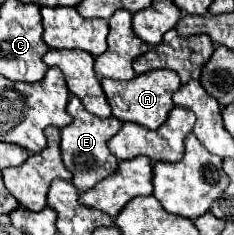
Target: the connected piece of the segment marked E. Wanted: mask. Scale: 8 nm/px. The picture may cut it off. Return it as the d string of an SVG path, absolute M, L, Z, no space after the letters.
M73 96L67 104L67 114L73 116L73 122L69 126L65 126L61 130L61 156L63 156L63 164L65 168L73 174L73 186L79 192L85 192L89 188L93 188L97 182L101 182L103 178L111 176L117 168L117 158L109 152L107 148L107 140L111 136L117 134L117 130L121 128L121 120L117 120L115 116L109 118L99 118L89 114L81 100L77 96Z

